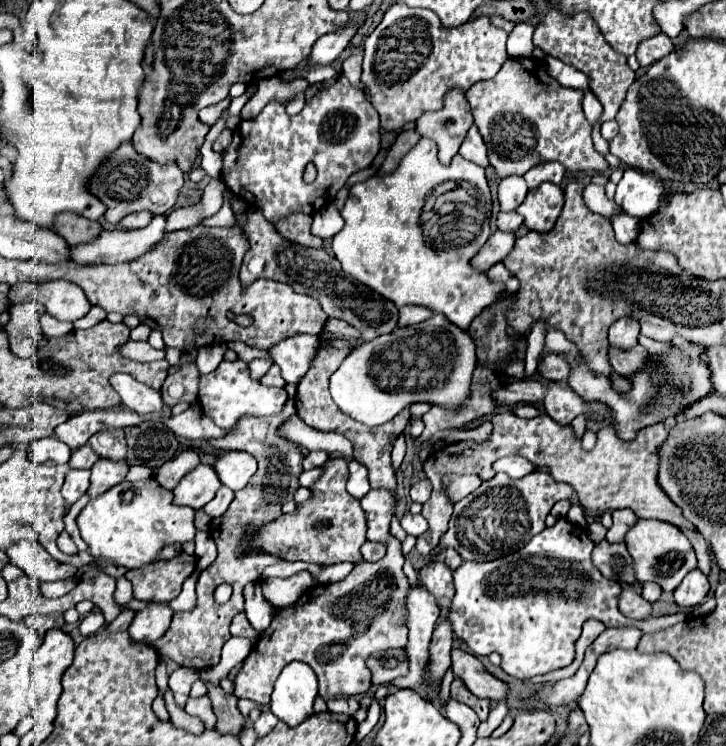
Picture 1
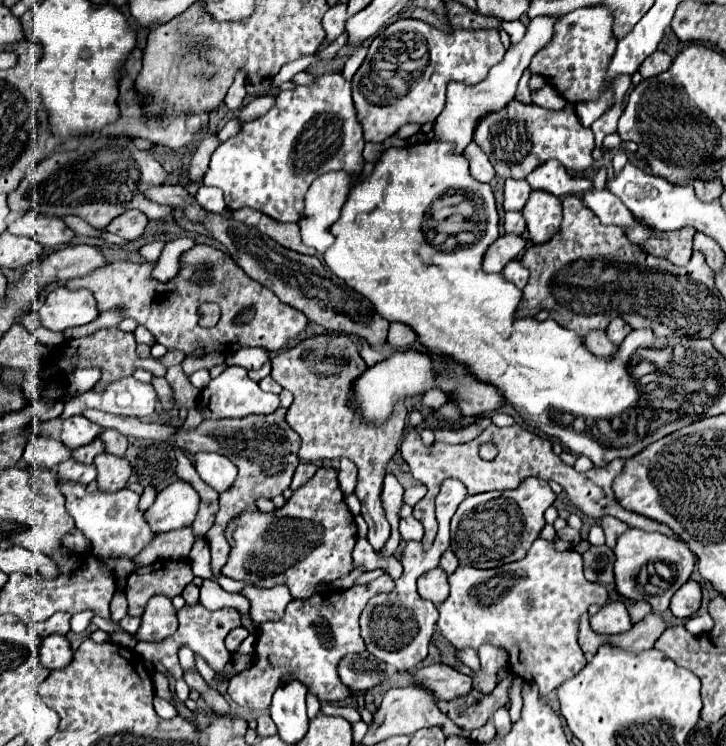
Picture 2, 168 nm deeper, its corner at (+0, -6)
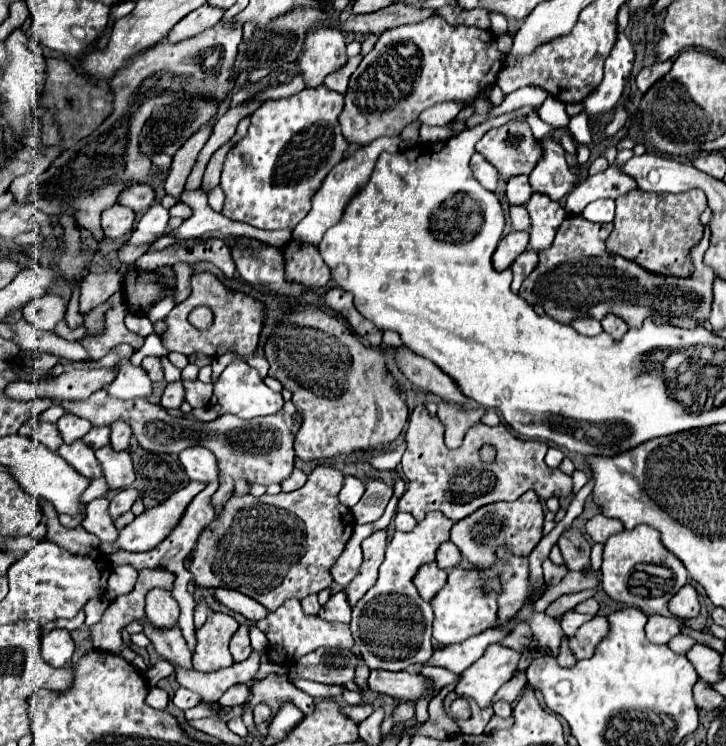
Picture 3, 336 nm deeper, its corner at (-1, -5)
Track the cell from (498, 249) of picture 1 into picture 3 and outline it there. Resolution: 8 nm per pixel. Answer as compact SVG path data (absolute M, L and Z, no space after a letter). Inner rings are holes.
M513 231L505 235L493 255L493 267L497 271L503 271L513 265L513 261L527 249L529 245L529 233L527 231Z

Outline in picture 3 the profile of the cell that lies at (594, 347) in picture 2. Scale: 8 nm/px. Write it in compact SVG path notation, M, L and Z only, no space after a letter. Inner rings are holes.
M577 319L577 321L571 321L571 327L577 331L577 333L581 333L581 335L589 335L589 337L593 337L593 335L599 335L603 329L601 329L601 325L599 325L599 321L597 319Z

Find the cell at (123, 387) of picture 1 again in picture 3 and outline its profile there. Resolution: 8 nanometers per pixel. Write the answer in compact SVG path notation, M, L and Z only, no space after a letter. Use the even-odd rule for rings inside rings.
M121 359L117 367L119 367L117 379L105 387L109 395L117 399L135 399L151 395L151 381L141 367L135 367L129 359Z

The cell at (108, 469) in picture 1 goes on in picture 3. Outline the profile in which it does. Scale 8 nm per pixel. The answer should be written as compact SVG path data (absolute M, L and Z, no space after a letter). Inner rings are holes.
M105 445L97 449L95 455L103 467L103 477L107 479L111 491L127 489L135 481L133 461L127 451L115 451L111 445Z

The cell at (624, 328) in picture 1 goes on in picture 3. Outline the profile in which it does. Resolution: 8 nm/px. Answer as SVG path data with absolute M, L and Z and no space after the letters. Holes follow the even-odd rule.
M605 315L601 319L601 327L605 333L609 333L613 339L621 339L625 333L627 333L627 323L621 319L621 317L615 317L615 315Z

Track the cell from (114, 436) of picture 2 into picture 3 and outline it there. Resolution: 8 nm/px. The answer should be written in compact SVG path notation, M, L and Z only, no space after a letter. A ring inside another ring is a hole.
M115 421L111 425L111 447L117 451L123 451L129 447L129 439L131 439L131 427L127 421Z

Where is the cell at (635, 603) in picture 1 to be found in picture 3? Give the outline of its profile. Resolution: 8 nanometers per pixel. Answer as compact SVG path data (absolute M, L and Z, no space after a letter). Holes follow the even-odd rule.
M595 615L591 621L579 627L579 631L569 637L569 649L577 659L589 659L597 647L597 643L609 633L609 623L605 617Z

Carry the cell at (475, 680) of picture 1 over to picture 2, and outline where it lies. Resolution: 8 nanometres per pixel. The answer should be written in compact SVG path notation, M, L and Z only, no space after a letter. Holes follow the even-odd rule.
M432 664L420 668L414 682L430 688L440 700L454 700L472 692L472 676L466 676L448 664Z

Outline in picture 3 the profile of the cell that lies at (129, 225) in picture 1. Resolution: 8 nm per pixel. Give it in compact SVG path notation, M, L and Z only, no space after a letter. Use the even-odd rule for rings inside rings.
M113 205L105 209L105 213L101 213L101 229L105 237L111 239L127 237L131 233L133 221L135 221L135 213L123 205Z

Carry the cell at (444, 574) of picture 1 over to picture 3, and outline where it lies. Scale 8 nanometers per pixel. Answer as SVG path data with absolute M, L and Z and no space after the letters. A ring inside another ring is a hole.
M425 563L425 565L421 565L421 569L415 573L413 583L415 583L419 595L421 595L425 601L431 601L433 595L445 585L445 579L447 579L447 571L439 569L437 563Z

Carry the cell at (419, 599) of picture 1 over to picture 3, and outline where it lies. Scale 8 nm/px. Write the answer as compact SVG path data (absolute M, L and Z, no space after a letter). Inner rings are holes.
M433 511L427 513L413 531L395 531L391 541L387 543L385 561L379 567L379 579L361 597L361 601L357 601L357 605L353 607L353 619L349 623L353 641L359 647L363 661L371 669L405 671L409 665L425 663L431 657L433 609L419 597L411 579L421 565L435 561L435 551L443 541L449 541L451 527L451 519L447 519L443 513Z

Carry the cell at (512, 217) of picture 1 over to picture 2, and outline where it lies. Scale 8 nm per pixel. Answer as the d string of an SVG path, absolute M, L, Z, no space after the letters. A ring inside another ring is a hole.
M506 212L504 230L508 234L522 234L526 230L526 222L522 218L522 212Z

